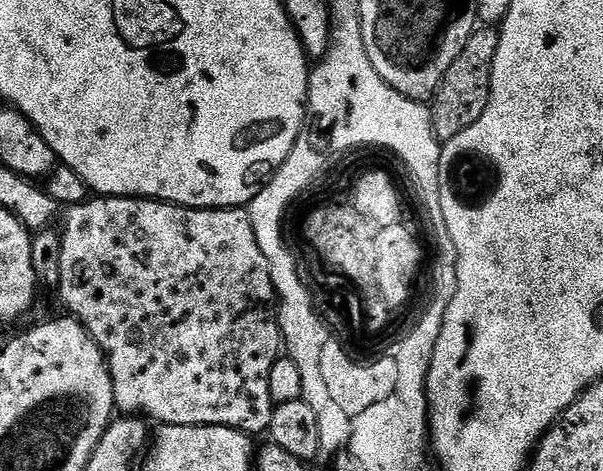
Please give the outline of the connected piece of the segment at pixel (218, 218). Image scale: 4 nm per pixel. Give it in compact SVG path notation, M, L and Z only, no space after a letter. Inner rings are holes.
M93 197L68 208L64 213L65 228L59 231L61 299L69 310L66 312L82 323L89 330L90 337L101 346L101 354L109 364L116 410L121 413L136 413L150 420L158 419L158 424L171 427L223 425L239 427L254 437L260 436L260 431L261 434L268 432L275 406L269 378L275 361L282 354L283 344L277 319L277 293L272 285L267 259L263 255L262 240L255 233L253 218L248 210L239 207L181 207L177 203L164 204L159 199L144 197Z

